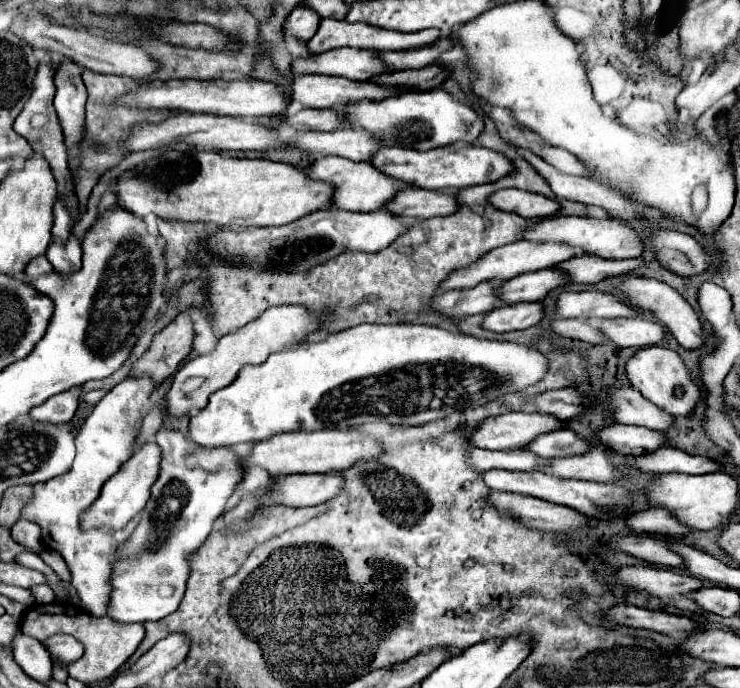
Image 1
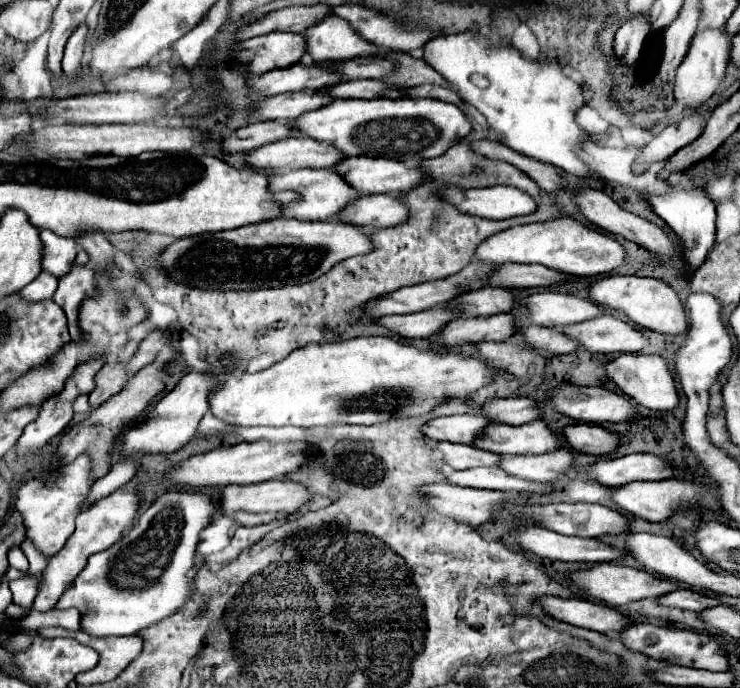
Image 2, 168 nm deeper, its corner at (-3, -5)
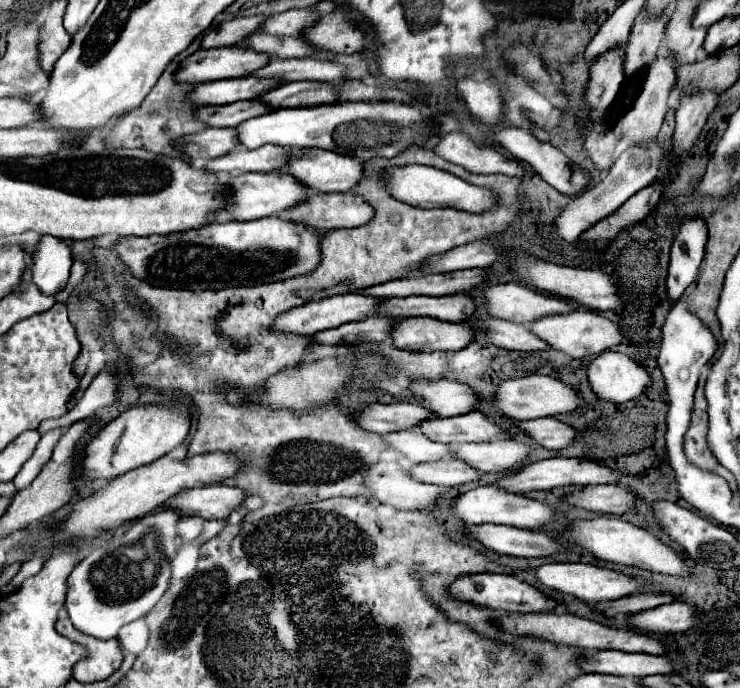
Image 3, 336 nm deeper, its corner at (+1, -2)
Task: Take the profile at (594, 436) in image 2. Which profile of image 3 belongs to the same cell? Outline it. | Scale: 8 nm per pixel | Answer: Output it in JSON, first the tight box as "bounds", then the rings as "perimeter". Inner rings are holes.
{"bounds":[517,417,575,449],"perimeter":[[[543,417],[543,419],[535,419],[535,421],[521,421],[517,423],[517,427],[525,433],[531,435],[531,439],[535,443],[539,443],[545,449],[565,449],[575,441],[575,427],[561,423],[553,417]]]}

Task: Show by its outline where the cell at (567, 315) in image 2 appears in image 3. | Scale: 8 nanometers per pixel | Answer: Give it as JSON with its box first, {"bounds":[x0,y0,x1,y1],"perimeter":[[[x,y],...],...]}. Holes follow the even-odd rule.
{"bounds":[485,283,577,323],"perimeter":[[[517,283],[487,287],[485,305],[491,317],[507,319],[513,323],[533,323],[545,315],[565,315],[577,309],[575,303],[563,297],[547,295]]]}

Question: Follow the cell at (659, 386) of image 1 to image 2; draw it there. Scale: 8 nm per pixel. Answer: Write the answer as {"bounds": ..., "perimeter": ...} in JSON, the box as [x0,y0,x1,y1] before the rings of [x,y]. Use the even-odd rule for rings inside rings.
{"bounds":[605,354,679,410],"perimeter":[[[619,354],[615,360],[611,360],[605,366],[605,372],[609,380],[615,382],[615,386],[635,400],[637,404],[651,408],[651,410],[671,410],[677,406],[679,396],[675,388],[675,380],[661,356],[643,356],[643,354]]]}

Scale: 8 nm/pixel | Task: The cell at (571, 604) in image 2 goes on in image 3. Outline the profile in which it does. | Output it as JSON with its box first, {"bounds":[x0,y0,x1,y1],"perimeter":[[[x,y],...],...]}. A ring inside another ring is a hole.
{"bounds":[451,573,559,613],"perimeter":[[[477,573],[477,575],[465,575],[459,577],[451,585],[451,595],[473,601],[477,605],[487,605],[491,609],[507,611],[507,613],[543,613],[543,611],[555,611],[559,607],[559,601],[553,597],[547,597],[539,589],[531,587],[529,583],[517,579],[515,575],[495,575],[495,573]]]}

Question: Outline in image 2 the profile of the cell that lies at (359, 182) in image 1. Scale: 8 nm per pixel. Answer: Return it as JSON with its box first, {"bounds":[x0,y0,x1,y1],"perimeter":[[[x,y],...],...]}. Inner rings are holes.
{"bounds":[269,168,359,220],"perimeter":[[[301,168],[301,170],[291,170],[291,172],[277,172],[269,178],[269,188],[275,192],[283,190],[293,190],[299,194],[299,202],[291,202],[291,206],[283,206],[283,218],[303,218],[303,220],[327,220],[333,218],[339,210],[343,210],[349,202],[359,198],[359,192],[353,190],[339,174],[333,170],[321,168],[321,170],[311,170],[311,168]]]}

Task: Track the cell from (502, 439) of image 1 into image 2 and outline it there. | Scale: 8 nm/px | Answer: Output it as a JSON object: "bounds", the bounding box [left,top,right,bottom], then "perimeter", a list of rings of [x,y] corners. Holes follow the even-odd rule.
{"bounds":[423,414,491,444],"perimeter":[[[455,414],[455,416],[441,416],[433,418],[431,422],[423,424],[423,434],[431,440],[447,440],[447,442],[459,442],[459,444],[471,444],[479,430],[483,430],[487,424],[491,424],[487,418],[479,414]]]}

